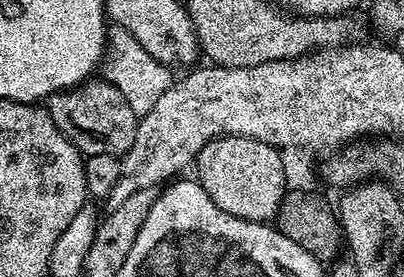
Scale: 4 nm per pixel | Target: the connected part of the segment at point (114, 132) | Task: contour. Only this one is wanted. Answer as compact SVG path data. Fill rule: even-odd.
M91 78L76 88L53 92L48 98L48 111L52 122L56 122L56 130L71 140L83 157L92 154L125 156L136 138L140 119L132 112L120 90L105 78Z

